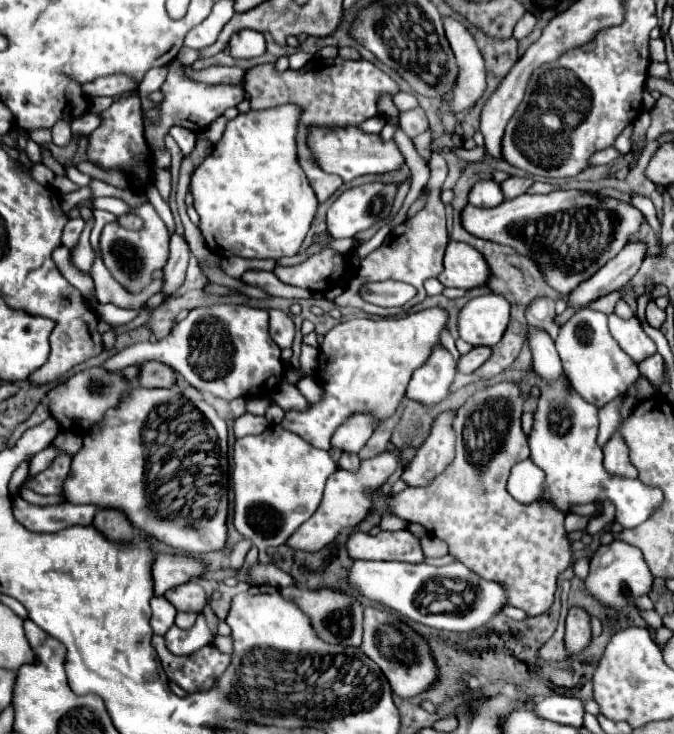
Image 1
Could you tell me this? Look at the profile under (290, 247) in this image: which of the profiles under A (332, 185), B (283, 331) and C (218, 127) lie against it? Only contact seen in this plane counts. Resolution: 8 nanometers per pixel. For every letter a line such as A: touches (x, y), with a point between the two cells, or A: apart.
A: touches (305, 172)
B: apart
C: touches (221, 134)

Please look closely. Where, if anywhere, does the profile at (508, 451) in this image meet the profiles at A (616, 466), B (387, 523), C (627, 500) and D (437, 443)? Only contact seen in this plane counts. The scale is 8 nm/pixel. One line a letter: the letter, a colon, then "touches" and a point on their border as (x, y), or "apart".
A: apart
B: touches (396, 516)
C: touches (555, 505)
D: touches (453, 458)

